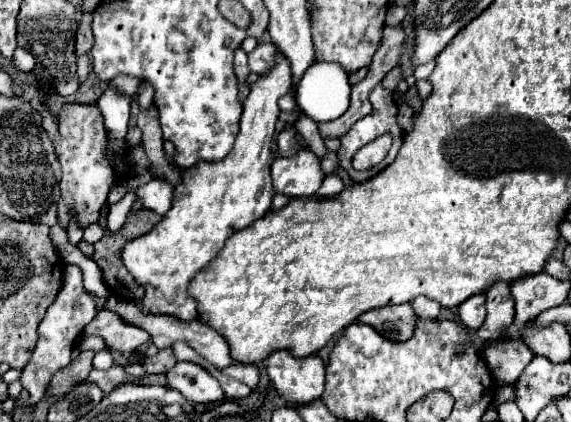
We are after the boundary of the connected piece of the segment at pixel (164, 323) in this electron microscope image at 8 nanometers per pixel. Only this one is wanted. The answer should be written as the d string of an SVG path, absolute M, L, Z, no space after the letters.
M110 296L104 300L104 304L100 306L102 310L114 310L116 314L120 314L126 322L132 322L140 328L144 328L146 332L150 332L152 336L152 342L158 346L158 348L166 348L166 346L172 346L174 342L186 342L190 344L196 352L200 352L206 360L210 360L212 364L216 364L218 368L226 368L226 366L232 366L236 364L232 358L230 358L230 352L228 352L228 344L226 340L214 332L212 328L208 328L206 324L200 324L198 320L192 320L192 322L184 322L180 318L174 318L174 316L168 316L168 314L146 314L142 312L136 302L128 302L128 300L120 300L118 296Z

